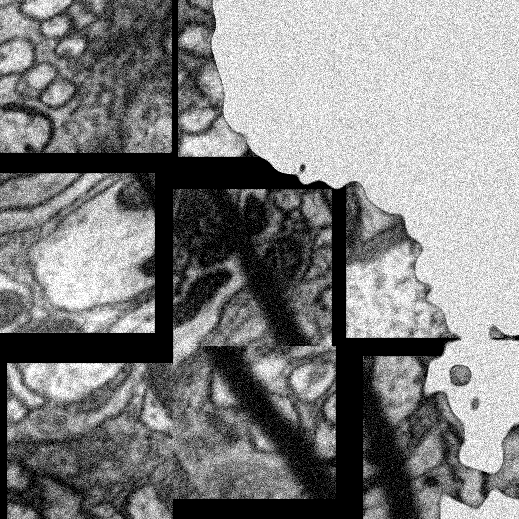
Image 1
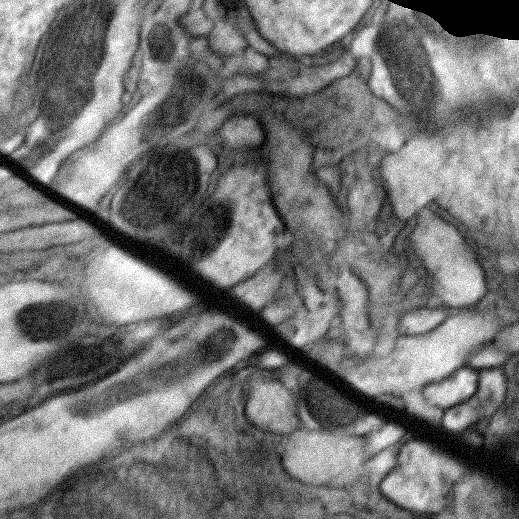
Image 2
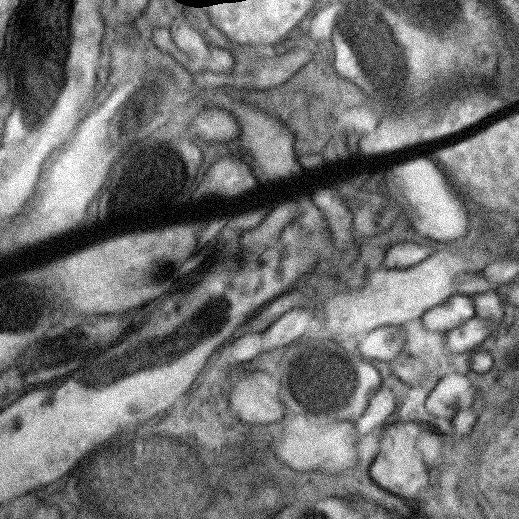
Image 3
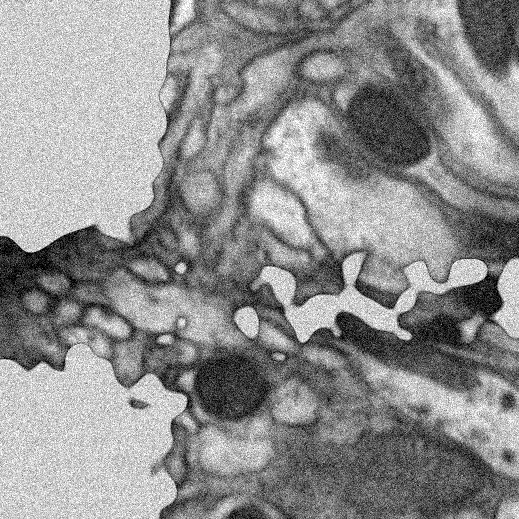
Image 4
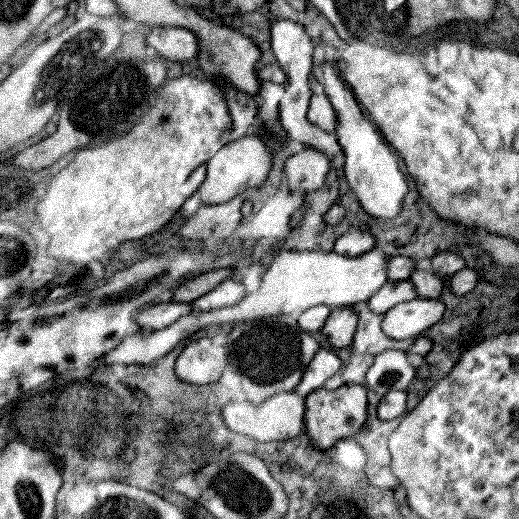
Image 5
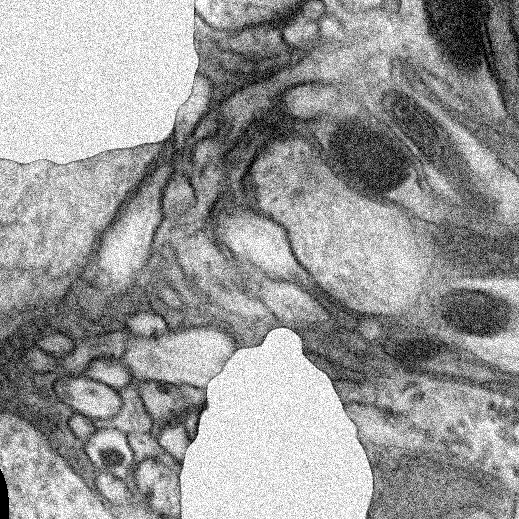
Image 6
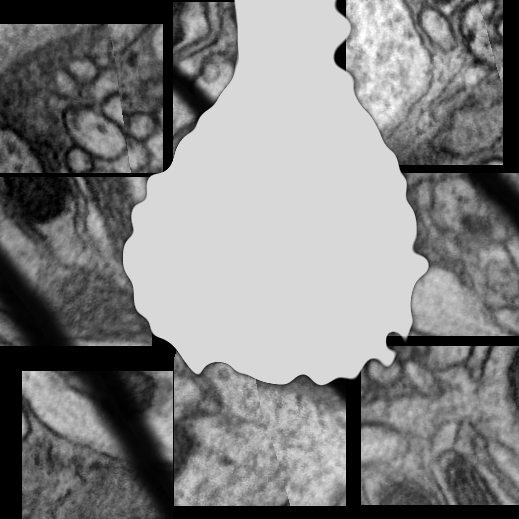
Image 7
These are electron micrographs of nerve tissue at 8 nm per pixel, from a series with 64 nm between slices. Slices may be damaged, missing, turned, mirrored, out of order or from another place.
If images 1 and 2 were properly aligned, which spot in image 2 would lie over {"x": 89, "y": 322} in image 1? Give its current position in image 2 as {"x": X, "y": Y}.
{"x": 124, "y": 340}

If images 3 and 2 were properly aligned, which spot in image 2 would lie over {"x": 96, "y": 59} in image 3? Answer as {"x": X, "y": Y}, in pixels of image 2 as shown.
{"x": 126, "y": 73}

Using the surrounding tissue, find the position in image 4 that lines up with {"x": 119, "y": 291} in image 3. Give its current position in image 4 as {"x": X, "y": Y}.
{"x": 399, "y": 280}

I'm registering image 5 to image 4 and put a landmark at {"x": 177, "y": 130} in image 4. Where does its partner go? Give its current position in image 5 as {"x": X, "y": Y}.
{"x": 341, "y": 99}

